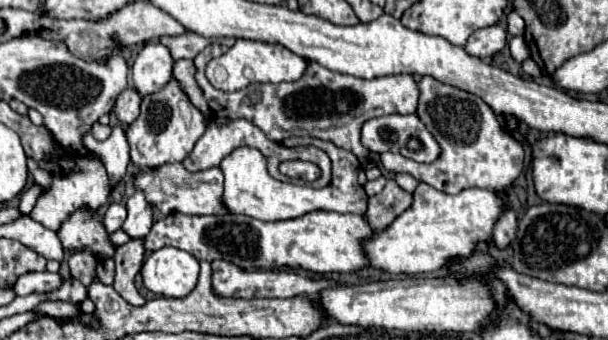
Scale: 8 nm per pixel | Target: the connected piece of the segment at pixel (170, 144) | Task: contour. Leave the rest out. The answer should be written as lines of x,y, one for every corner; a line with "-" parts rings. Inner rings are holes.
171,79
161,91
143,97
139,117
127,127
127,141
131,147
131,161
137,169
157,169
167,163
183,161
197,139
205,133
207,121
201,111
187,99
179,83

